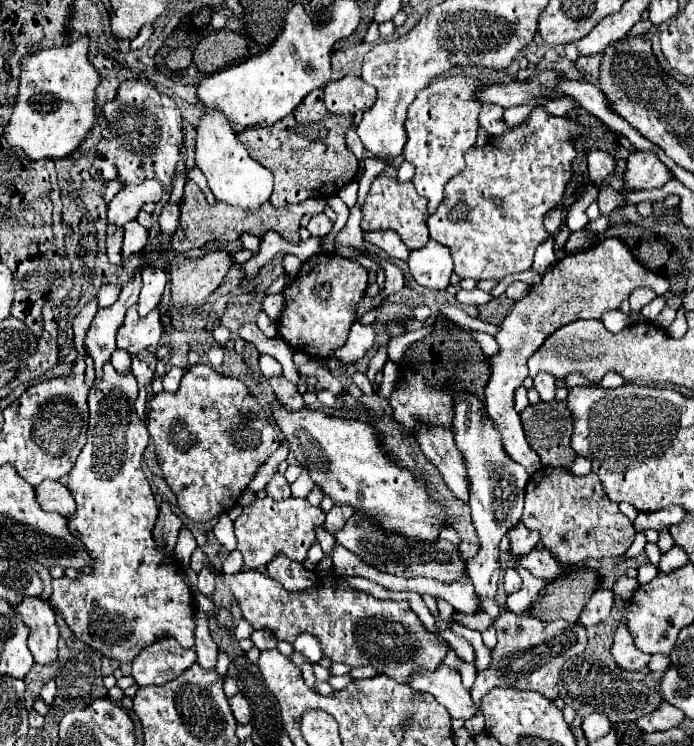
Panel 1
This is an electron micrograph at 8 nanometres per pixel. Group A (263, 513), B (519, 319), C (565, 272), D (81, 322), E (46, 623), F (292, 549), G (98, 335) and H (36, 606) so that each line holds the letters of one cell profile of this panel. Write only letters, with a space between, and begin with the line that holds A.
A F
B C
D
E H
G

